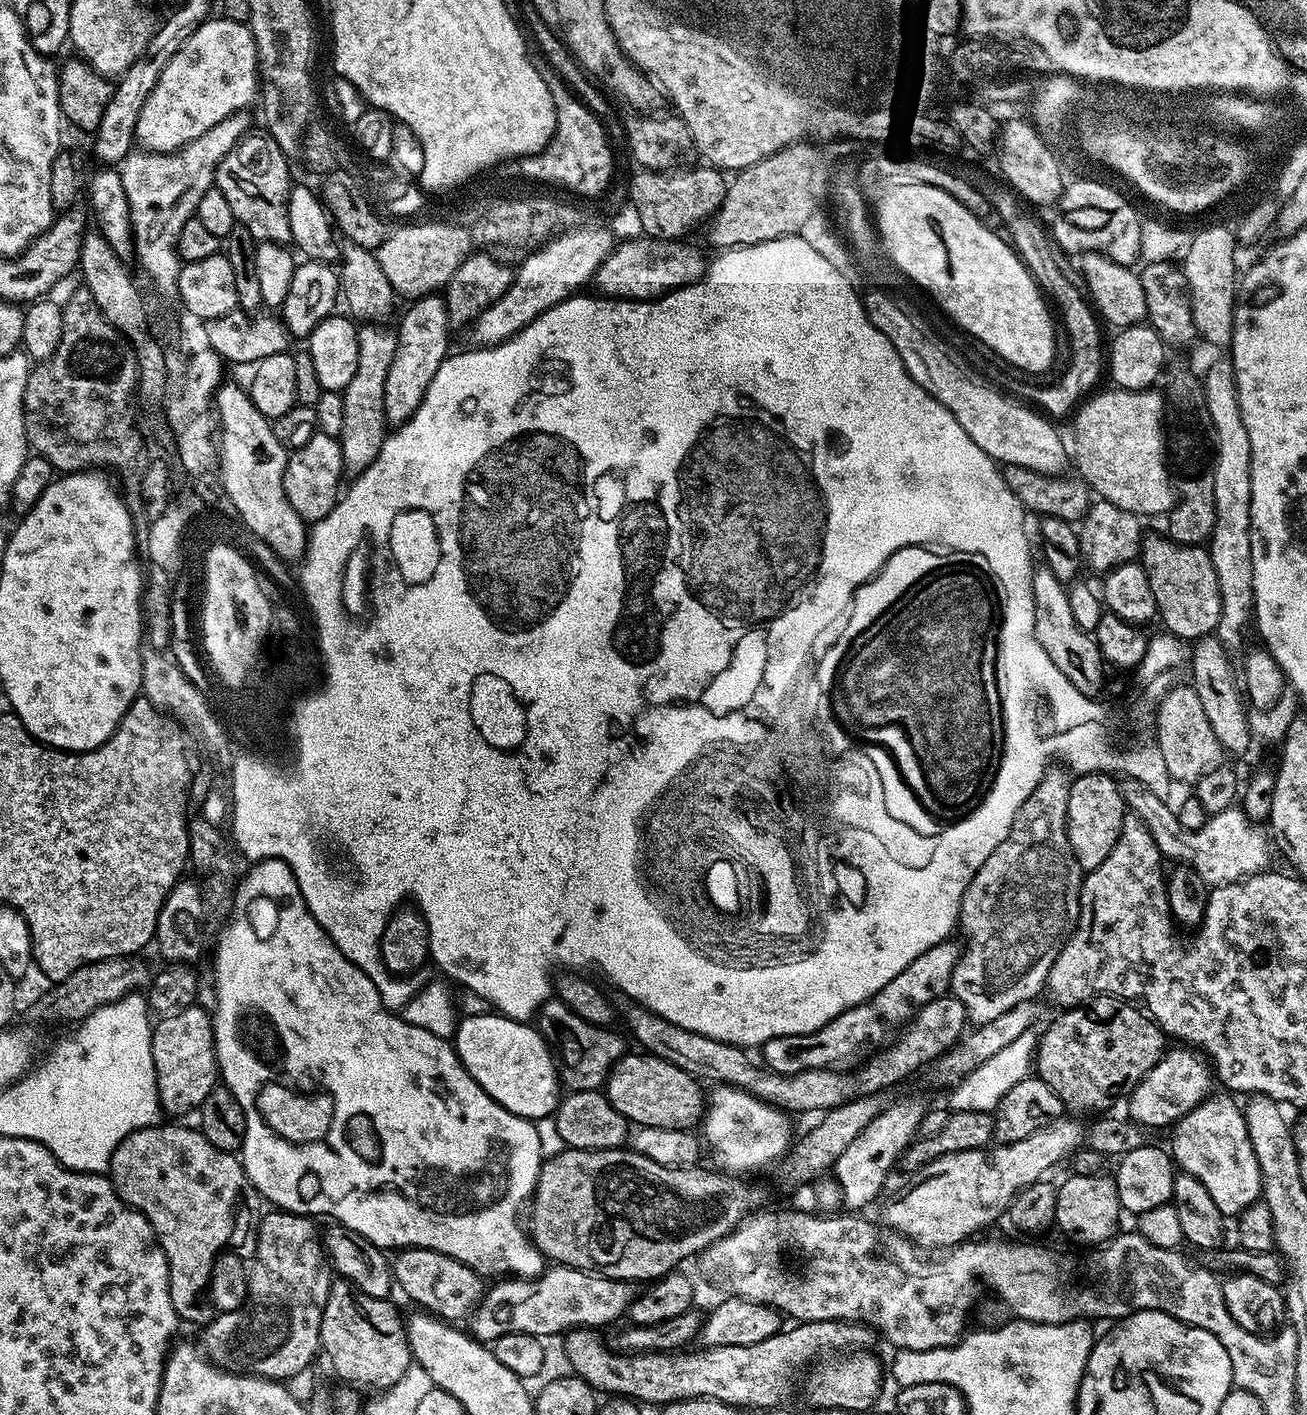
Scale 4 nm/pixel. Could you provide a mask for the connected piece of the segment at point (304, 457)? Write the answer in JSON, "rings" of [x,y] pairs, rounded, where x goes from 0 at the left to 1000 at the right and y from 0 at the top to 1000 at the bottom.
{"rings":[[[243,304],[237,310],[237,312],[234,312],[234,315],[223,317],[217,333],[219,352],[233,369],[246,367],[249,366],[249,363],[252,363],[261,350],[260,336],[263,336],[263,324],[259,310]]]}

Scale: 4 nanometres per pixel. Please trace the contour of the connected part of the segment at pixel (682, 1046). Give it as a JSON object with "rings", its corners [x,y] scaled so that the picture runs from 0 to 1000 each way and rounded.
{"rings":[[[723,702],[715,705],[715,708],[702,714],[688,731],[679,739],[668,743],[670,744],[653,760],[645,760],[643,758],[645,757],[635,755],[624,755],[602,760],[585,755],[579,750],[578,753],[572,747],[575,746],[564,738],[549,736],[546,734],[540,734],[537,731],[522,728],[522,725],[516,725],[516,722],[510,722],[510,719],[500,717],[496,712],[492,712],[486,707],[477,705],[475,707],[475,710],[473,710],[473,715],[476,719],[476,724],[477,721],[478,725],[484,729],[484,734],[493,740],[490,741],[493,744],[525,756],[536,765],[545,763],[546,767],[558,766],[560,769],[573,772],[575,775],[585,777],[587,780],[591,780],[592,782],[604,787],[608,786],[630,787],[634,783],[640,783],[642,780],[653,777],[656,773],[666,775],[676,772],[676,769],[693,763],[697,758],[701,758],[703,755],[709,755],[711,753],[718,749],[726,741],[729,741],[735,732],[738,731],[742,724],[741,715],[734,705]]]}

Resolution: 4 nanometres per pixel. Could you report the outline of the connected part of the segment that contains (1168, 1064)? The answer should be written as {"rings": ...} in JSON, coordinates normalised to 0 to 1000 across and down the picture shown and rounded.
{"rings":[[[909,739],[894,740],[888,750],[874,761],[870,766],[865,767],[863,775],[865,792],[876,798],[898,796],[914,782],[919,780],[928,771],[929,758],[925,750],[917,743]]]}

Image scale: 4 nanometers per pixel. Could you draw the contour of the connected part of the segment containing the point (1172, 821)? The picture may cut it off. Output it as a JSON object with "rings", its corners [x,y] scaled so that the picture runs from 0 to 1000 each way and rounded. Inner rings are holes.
{"rings":[[[860,550],[856,552],[856,555],[861,572],[878,584],[888,606],[891,608],[909,611],[923,625],[945,625],[971,613],[970,607],[975,605],[971,589],[960,579],[956,578],[951,570],[943,570],[925,576],[919,585],[911,588],[901,581],[900,571],[894,565],[886,564],[874,553]]]}

